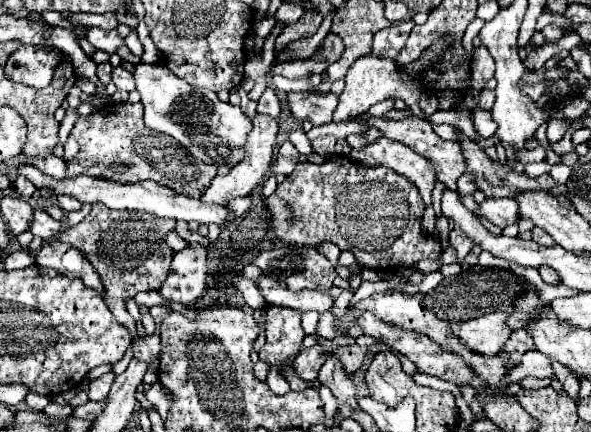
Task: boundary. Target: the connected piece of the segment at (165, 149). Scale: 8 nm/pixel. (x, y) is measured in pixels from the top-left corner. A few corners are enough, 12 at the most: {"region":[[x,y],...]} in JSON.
{"region":[[141,103],[81,115],[67,177],[151,179],[199,199],[217,175]]}

